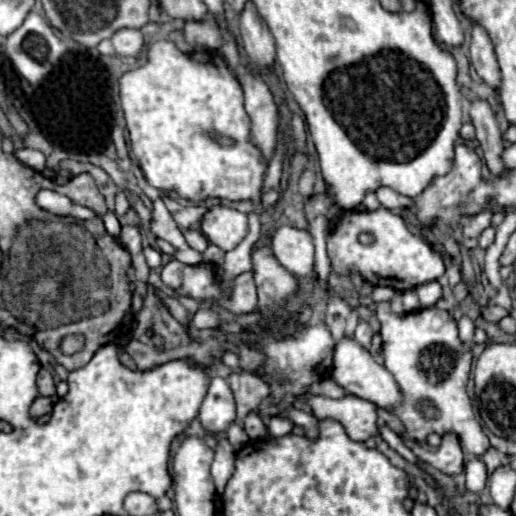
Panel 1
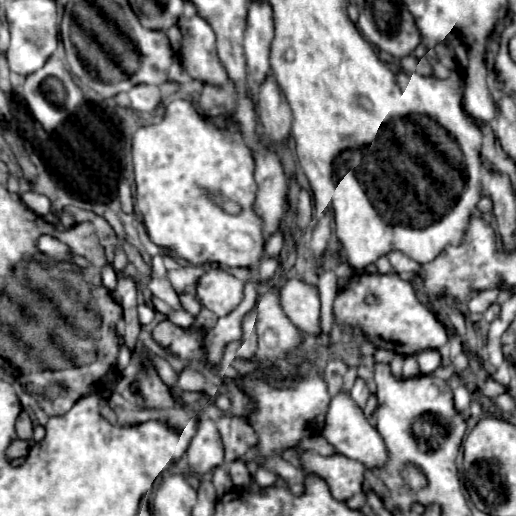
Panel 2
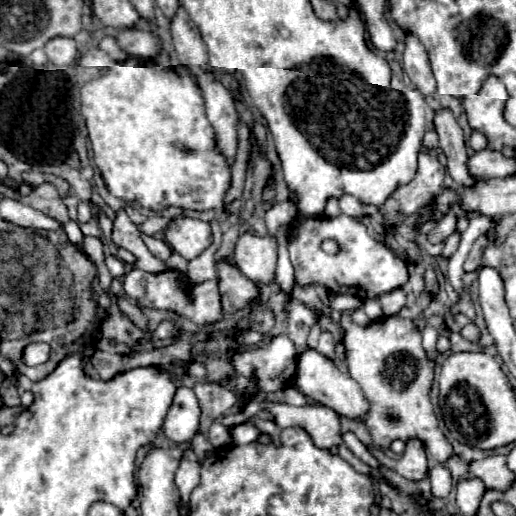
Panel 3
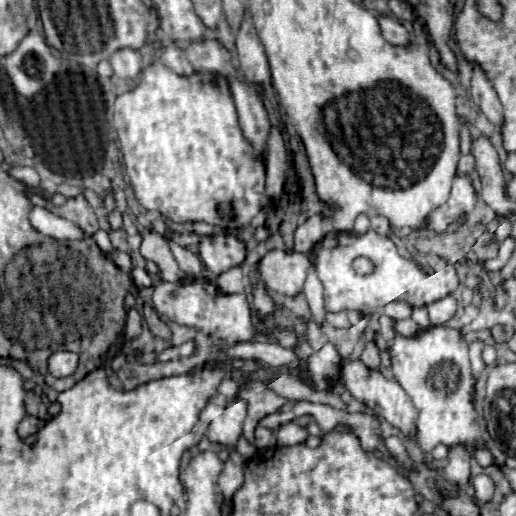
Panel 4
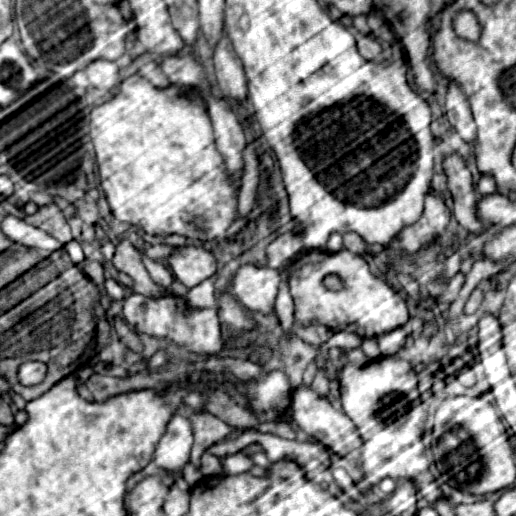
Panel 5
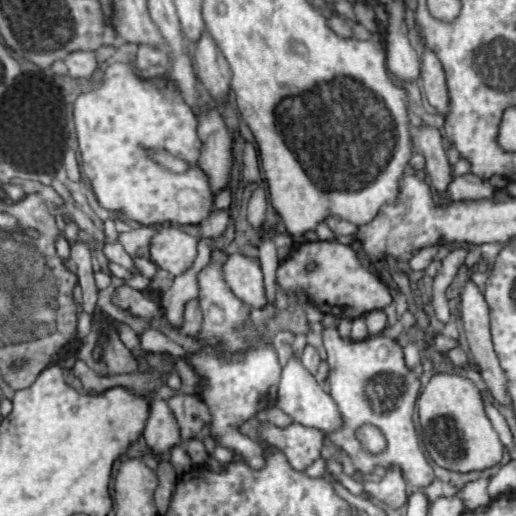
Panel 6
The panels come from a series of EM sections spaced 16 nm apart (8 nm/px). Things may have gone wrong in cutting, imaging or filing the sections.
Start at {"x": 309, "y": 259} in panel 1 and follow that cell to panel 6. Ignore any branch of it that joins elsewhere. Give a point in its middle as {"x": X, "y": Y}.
{"x": 244, "y": 276}

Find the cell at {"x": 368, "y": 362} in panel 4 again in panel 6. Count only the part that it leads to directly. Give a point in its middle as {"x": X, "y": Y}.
{"x": 311, "y": 359}

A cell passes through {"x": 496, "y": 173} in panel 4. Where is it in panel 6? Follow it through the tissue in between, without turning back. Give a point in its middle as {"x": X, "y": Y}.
{"x": 429, "y": 140}

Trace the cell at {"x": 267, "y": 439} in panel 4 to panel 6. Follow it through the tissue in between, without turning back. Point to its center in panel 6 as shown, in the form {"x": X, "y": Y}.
{"x": 197, "y": 451}

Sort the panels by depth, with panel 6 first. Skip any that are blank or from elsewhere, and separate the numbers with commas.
6, 2, 1, 3, 5, 4

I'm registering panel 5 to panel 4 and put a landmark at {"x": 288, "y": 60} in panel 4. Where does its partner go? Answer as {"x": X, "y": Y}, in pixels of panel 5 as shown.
{"x": 264, "y": 75}

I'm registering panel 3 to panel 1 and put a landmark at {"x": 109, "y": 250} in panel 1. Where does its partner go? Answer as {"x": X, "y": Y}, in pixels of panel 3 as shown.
{"x": 72, "y": 259}

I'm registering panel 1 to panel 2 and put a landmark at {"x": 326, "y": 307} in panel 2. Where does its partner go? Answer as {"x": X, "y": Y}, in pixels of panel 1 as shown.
{"x": 320, "y": 251}

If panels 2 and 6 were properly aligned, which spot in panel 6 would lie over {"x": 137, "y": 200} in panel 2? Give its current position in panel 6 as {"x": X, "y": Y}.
{"x": 83, "y": 167}

